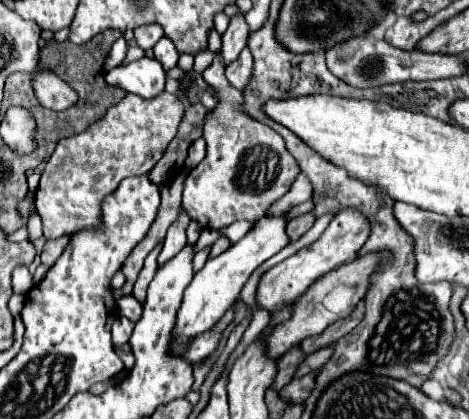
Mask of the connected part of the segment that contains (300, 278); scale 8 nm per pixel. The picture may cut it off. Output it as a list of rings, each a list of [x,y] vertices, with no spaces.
[[[343,209],[339,215],[333,217],[329,227],[315,243],[299,249],[295,255],[277,263],[261,277],[257,287],[257,299],[255,299],[257,305],[269,313],[277,313],[281,307],[293,303],[299,295],[303,295],[319,277],[341,267],[347,261],[353,261],[357,257],[357,251],[367,241],[367,237],[369,237],[369,225],[365,223],[365,217],[359,211]]]

